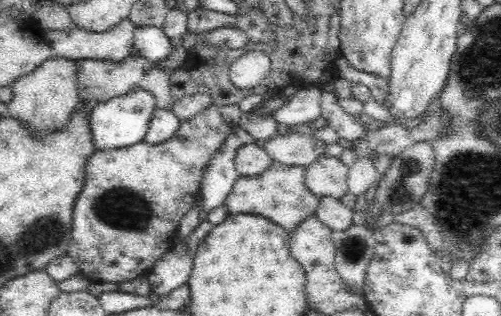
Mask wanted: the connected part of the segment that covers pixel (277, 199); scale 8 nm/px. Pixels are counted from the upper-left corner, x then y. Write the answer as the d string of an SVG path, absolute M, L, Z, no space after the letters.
M275 160L263 173L255 177L239 176L227 194L224 204L230 215L251 214L263 216L291 233L306 217L316 213L320 198L304 184L305 168L288 166Z

